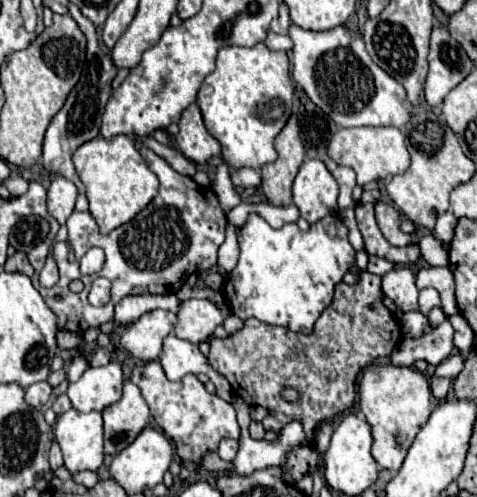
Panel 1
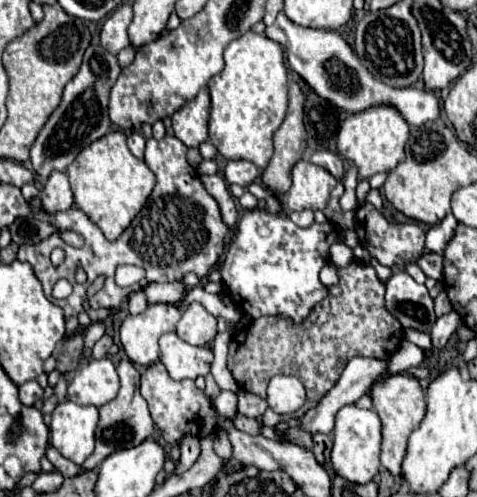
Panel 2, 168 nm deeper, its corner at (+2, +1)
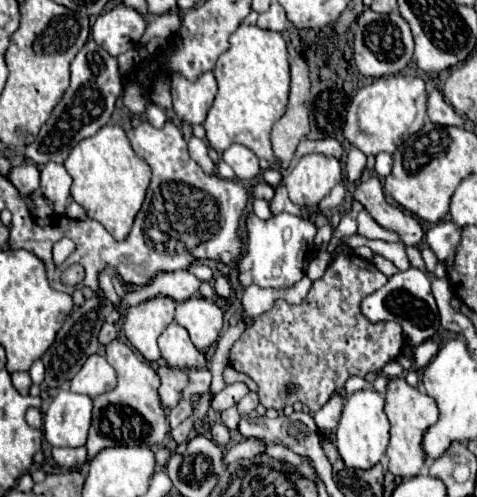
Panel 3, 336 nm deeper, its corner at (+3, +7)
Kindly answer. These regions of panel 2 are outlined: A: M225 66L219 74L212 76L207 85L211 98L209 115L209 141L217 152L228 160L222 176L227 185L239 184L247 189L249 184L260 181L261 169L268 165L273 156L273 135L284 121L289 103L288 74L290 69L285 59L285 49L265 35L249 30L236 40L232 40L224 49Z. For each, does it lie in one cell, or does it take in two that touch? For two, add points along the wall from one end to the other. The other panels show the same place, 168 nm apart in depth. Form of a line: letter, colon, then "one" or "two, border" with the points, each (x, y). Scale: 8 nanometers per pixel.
A: two, border (228, 161), (232, 159), (247, 159), (260, 169)

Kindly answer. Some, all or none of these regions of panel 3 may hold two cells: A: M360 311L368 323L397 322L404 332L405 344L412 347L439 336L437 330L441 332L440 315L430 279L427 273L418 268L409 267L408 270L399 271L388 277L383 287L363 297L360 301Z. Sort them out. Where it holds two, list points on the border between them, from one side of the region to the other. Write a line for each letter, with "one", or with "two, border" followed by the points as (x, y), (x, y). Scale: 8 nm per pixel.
A: one

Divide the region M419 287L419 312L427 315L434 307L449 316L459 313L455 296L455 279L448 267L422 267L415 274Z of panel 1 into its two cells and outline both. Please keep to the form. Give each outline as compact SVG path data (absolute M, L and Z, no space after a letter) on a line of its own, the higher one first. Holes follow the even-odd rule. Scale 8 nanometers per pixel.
M422 267L415 274L416 286L419 290L433 287L438 291L441 299L441 310L449 316L459 313L455 296L455 279L448 267Z
M425 287L419 290L419 312L427 315L434 307L441 308L441 299L438 291L433 287Z

